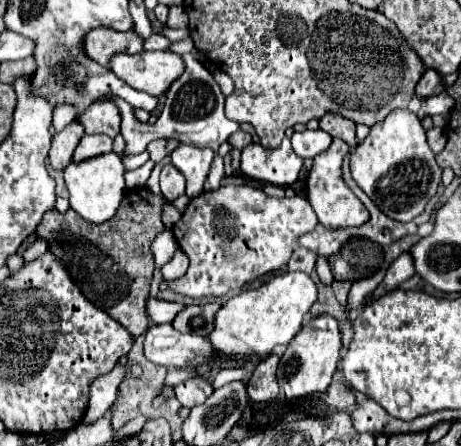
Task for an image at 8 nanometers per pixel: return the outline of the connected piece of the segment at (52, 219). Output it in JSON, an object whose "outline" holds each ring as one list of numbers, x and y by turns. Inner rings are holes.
{"outline":[[136,187,124,193,124,201,112,221,96,225,84,221,72,209,64,215,50,209,36,227,36,237,46,239,48,251,66,265,82,295,124,325,132,337,142,335,150,323,146,315,146,299,154,271,150,243,156,233,164,229,162,209,166,203,164,195,154,195,146,187]]}

